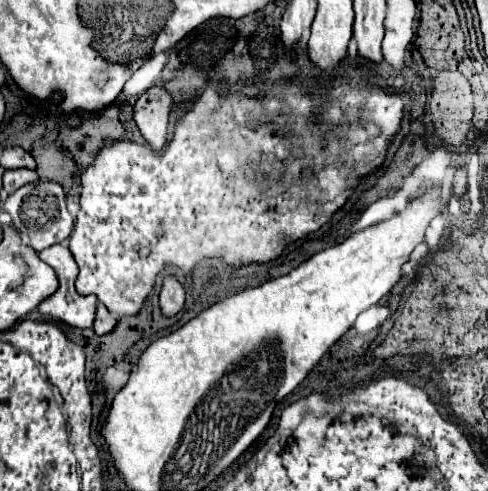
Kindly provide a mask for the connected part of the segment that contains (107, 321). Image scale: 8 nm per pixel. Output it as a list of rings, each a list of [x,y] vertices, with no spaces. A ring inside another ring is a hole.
[[[98,304],[98,312],[96,312],[96,322],[94,322],[94,332],[98,334],[98,336],[102,336],[102,334],[108,334],[114,326],[116,326],[116,318],[104,308],[104,304]]]

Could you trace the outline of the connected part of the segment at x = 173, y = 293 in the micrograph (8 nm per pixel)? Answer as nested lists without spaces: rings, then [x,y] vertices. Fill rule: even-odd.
[[[166,278],[160,292],[162,316],[166,318],[176,316],[182,310],[182,306],[184,306],[184,288],[174,278]]]

